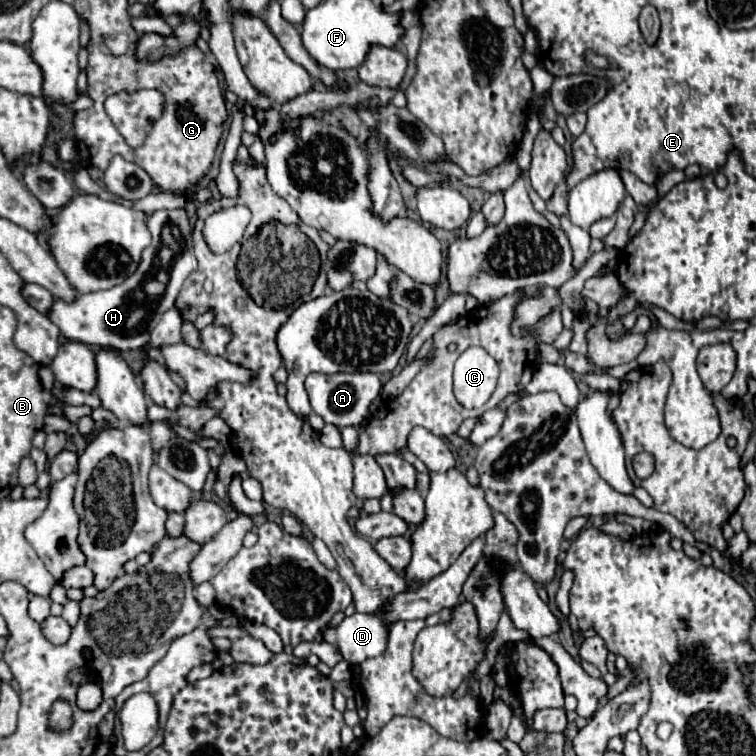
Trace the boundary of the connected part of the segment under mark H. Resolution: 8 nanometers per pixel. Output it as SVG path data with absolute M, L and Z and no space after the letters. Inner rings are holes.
M182 208L158 210L150 214L148 228L152 232L152 244L144 250L138 270L124 280L124 284L110 290L80 294L74 302L66 304L56 300L48 318L60 328L62 336L88 346L130 350L146 348L150 342L150 330L160 322L160 316L174 308L174 300L184 280L194 272L196 258L192 248L192 226ZM172 228L172 236L164 238L162 230Z

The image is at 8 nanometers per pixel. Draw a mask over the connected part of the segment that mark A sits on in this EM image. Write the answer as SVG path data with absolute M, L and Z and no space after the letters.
M354 372L354 374L310 374L306 378L306 392L312 404L312 410L324 418L324 422L334 424L338 428L344 426L362 426L368 418L368 408L372 400L380 394L382 382L378 374L372 372Z

